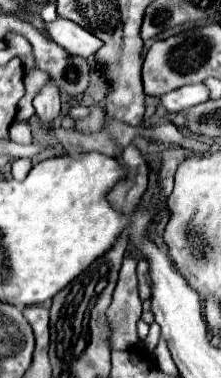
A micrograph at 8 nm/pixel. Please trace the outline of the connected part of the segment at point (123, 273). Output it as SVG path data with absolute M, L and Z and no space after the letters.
M125 257L123 267L119 271L119 283L113 293L113 303L107 309L107 319L111 325L111 347L113 349L129 349L133 347L137 337L135 323L141 317L143 303L139 299L137 289L137 259Z

